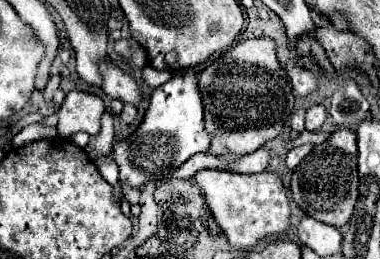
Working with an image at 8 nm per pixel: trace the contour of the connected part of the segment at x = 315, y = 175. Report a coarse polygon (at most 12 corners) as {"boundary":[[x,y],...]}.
{"boundary":[[357,134],[313,146],[291,176],[299,208],[325,224],[353,216]]}

